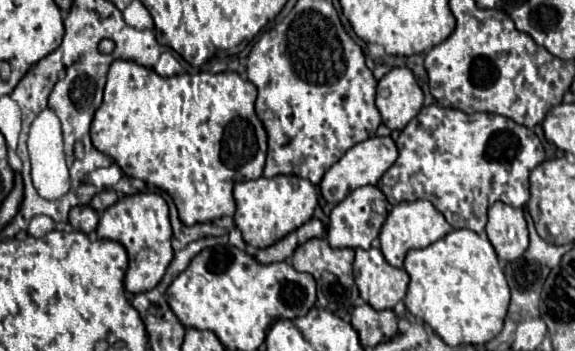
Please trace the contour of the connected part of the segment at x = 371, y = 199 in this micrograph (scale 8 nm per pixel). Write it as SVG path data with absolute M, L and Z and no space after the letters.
M362 186L354 192L350 192L340 204L334 206L334 210L328 216L326 224L326 238L332 248L364 248L368 250L372 242L378 238L380 228L390 214L392 206L386 200L386 196L376 186Z

